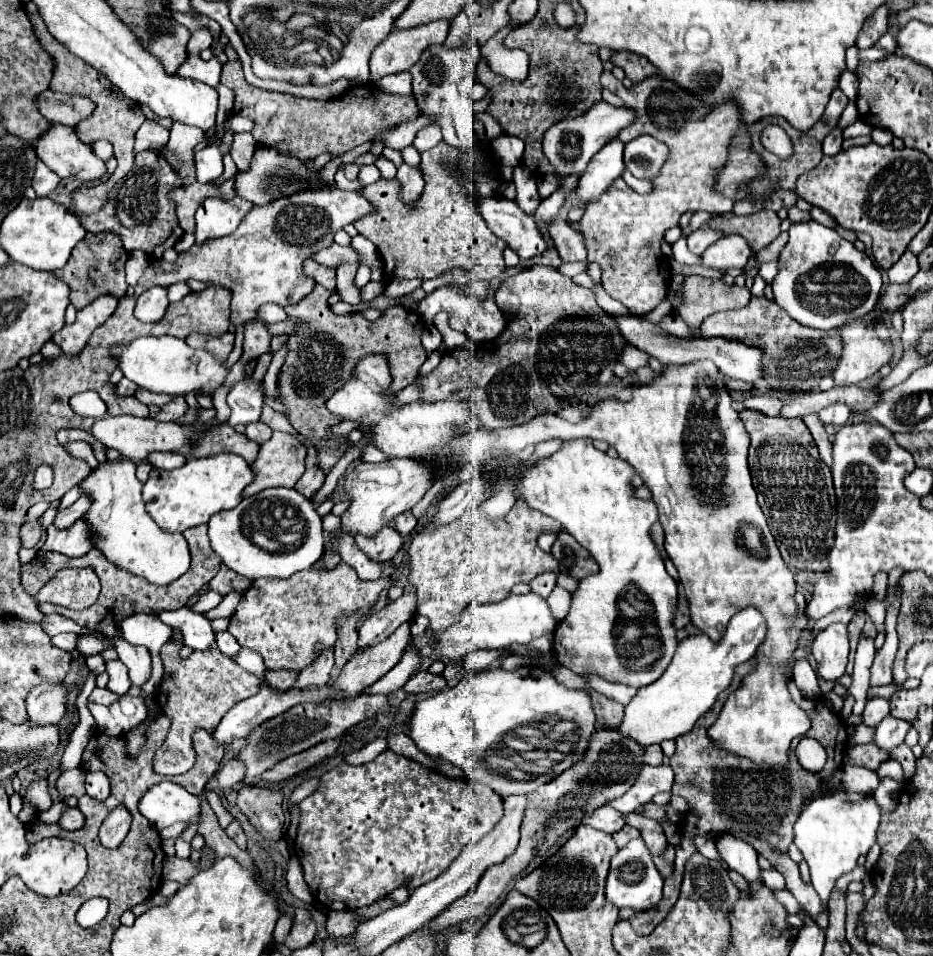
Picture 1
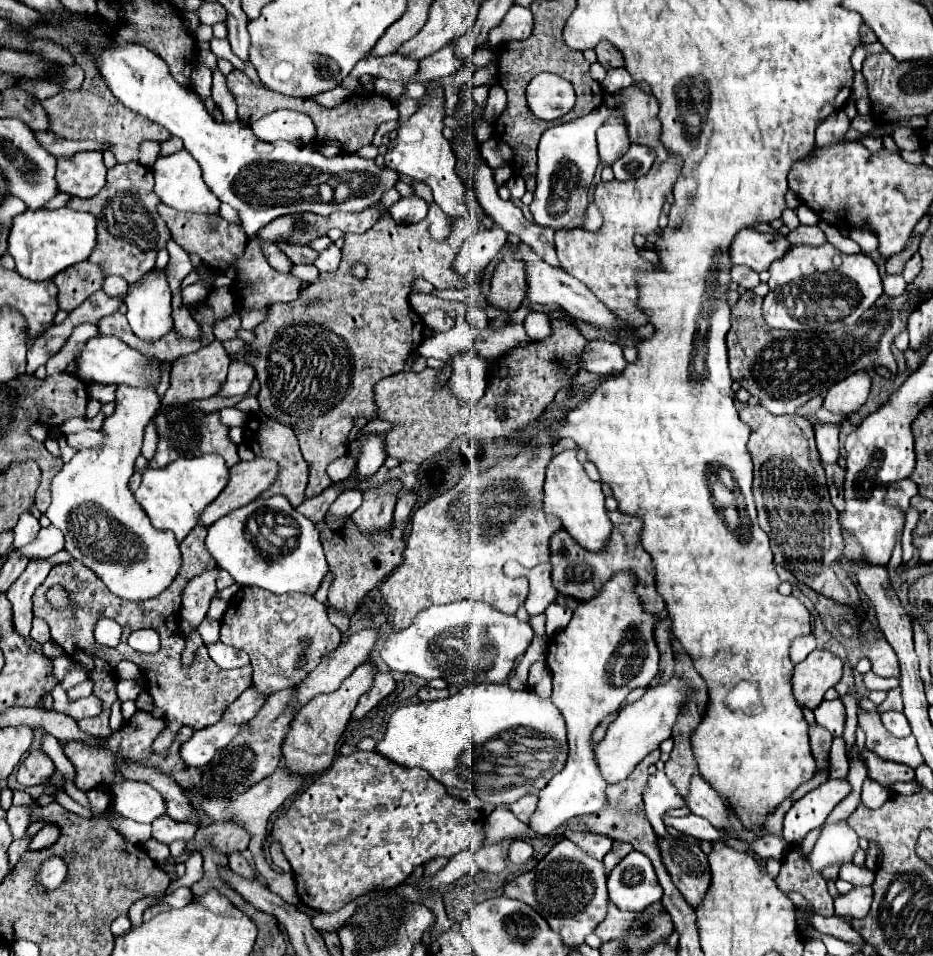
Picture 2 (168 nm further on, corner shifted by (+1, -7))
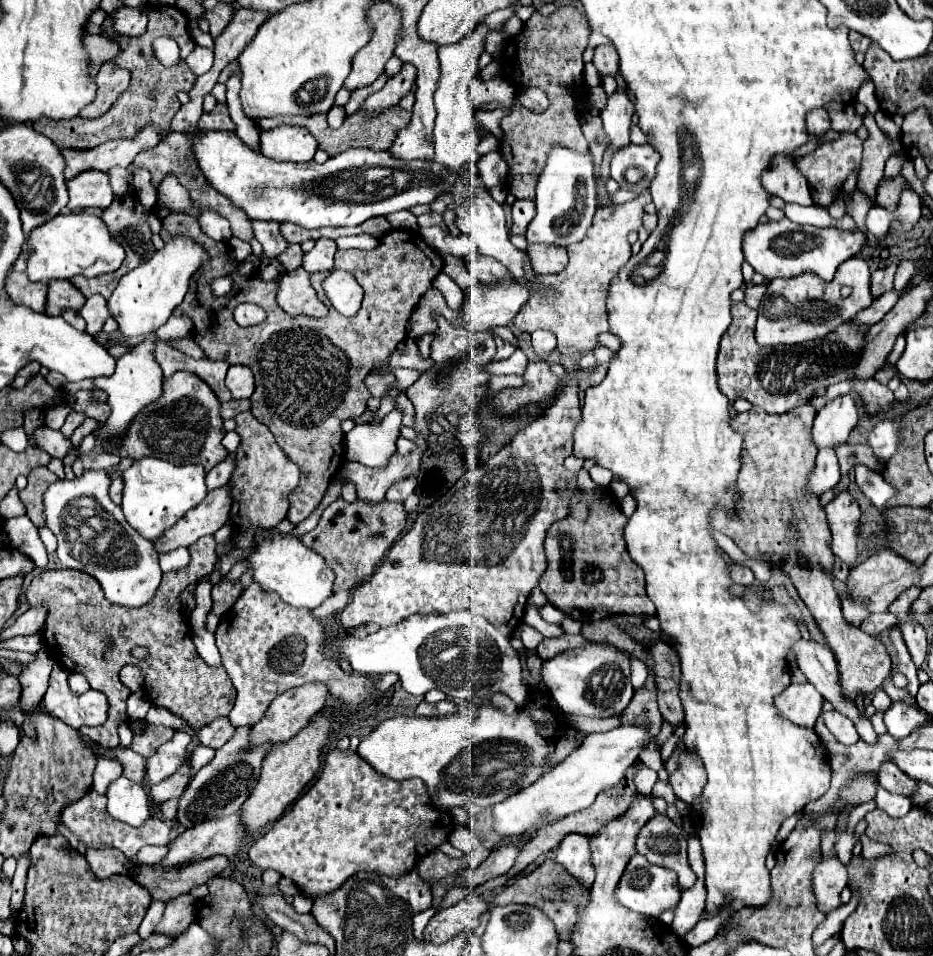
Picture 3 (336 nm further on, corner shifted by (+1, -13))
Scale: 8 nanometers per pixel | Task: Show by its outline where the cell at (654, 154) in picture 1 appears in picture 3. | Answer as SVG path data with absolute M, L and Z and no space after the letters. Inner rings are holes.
M627 144L625 148L619 148L611 160L611 178L619 188L641 194L649 188L657 164L659 156L649 144Z

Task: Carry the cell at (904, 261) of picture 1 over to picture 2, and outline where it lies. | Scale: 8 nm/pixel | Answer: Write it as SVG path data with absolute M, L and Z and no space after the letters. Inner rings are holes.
M887 274L883 278L883 290L889 296L901 296L901 294L905 294L907 282L905 282L903 274Z

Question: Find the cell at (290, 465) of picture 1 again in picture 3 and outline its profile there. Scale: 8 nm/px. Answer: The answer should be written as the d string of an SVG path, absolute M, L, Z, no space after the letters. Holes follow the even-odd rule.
M229 486L209 492L207 498L197 508L191 508L177 524L173 524L173 528L165 530L161 538L153 540L155 552L165 554L181 546L189 548L199 538L215 534L229 518L229 512L231 512Z

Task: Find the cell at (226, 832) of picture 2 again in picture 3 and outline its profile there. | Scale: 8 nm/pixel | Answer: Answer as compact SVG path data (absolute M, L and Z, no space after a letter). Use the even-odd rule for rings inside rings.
M213 856L207 860L201 860L197 864L191 864L189 868L175 868L173 872L157 868L157 866L141 866L133 880L147 888L153 900L169 902L181 894L189 894L191 888L205 884L209 878L217 876L229 866L227 856Z

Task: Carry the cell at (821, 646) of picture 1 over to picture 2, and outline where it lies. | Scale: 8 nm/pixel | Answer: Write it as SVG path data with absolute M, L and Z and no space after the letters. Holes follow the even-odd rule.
M813 650L793 670L793 696L799 706L817 708L823 694L833 688L843 676L843 660L831 650Z

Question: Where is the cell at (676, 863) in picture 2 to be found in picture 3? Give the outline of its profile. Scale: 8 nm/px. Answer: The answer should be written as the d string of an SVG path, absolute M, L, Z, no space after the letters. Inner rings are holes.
M655 814L637 834L635 850L651 864L673 868L683 888L695 884L695 872L687 862L687 838L669 816Z

